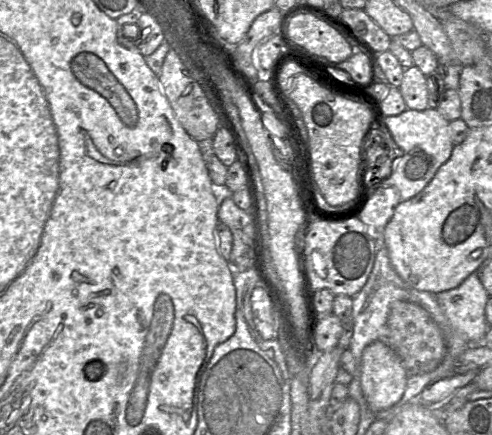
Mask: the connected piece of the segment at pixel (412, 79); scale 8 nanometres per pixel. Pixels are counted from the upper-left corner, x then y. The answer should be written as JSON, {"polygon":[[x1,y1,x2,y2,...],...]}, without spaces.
{"polygon":[[418,67,404,69,399,90,408,109,424,111,429,108,427,76]]}

